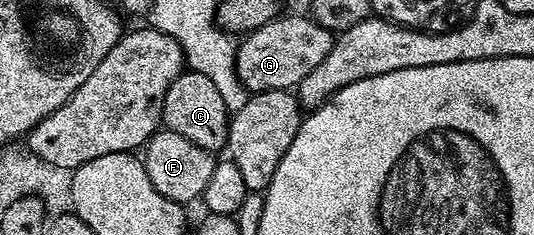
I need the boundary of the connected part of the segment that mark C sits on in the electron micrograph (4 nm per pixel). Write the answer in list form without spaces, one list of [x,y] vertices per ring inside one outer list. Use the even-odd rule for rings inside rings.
[[[184,70],[175,81],[171,81],[171,89],[167,89],[167,97],[163,101],[161,122],[168,130],[179,133],[179,137],[187,137],[199,149],[210,153],[224,152],[229,142],[229,121],[231,112],[223,105],[223,96],[214,83],[203,77],[198,71]]]

